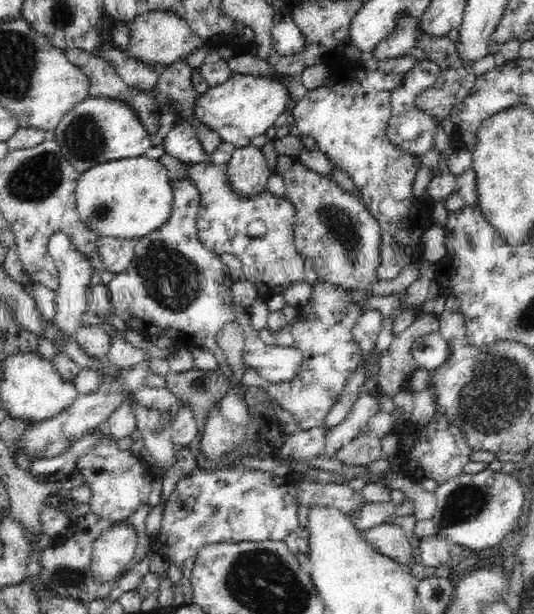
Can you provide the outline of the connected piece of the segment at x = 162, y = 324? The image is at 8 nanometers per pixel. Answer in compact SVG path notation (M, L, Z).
M188 178L175 180L172 183L172 189L174 199L170 218L159 229L155 229L149 235L137 240L134 257L129 266L123 273L117 274L114 279L106 283L114 313L119 319L123 319L128 329L142 333L147 338L169 343L175 342L187 350L195 346L210 349L223 369L226 370L227 378L232 377L231 368L225 359L223 350L217 345L217 334L223 325L238 323L245 334L245 353L243 353L245 367L253 368L271 384L293 379L299 373L302 353L297 348L267 345L258 338L259 331L253 329L247 308L233 301L231 287L234 281L229 275L229 270L216 253L209 252L199 240L196 223L201 201L200 192L195 183Z

